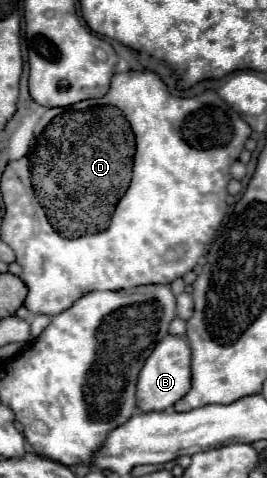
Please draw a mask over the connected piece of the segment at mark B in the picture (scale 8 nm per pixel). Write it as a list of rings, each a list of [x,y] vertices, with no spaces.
[[[168,334],[162,342],[156,344],[154,352],[148,356],[144,368],[138,374],[138,384],[136,384],[136,402],[142,412],[158,412],[168,410],[174,406],[186,392],[190,390],[190,346],[186,338],[178,338]]]

